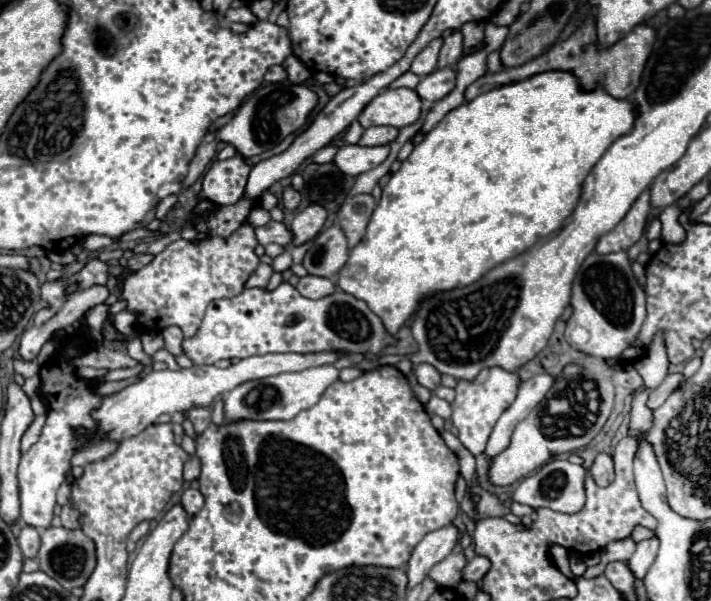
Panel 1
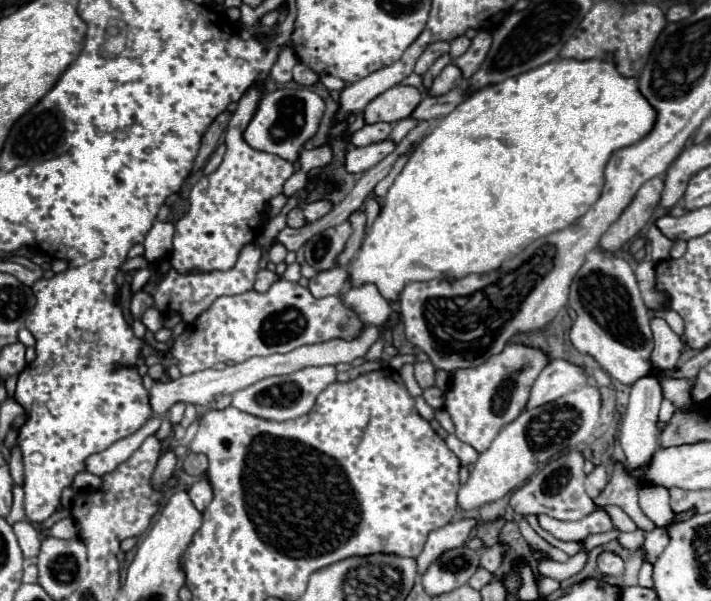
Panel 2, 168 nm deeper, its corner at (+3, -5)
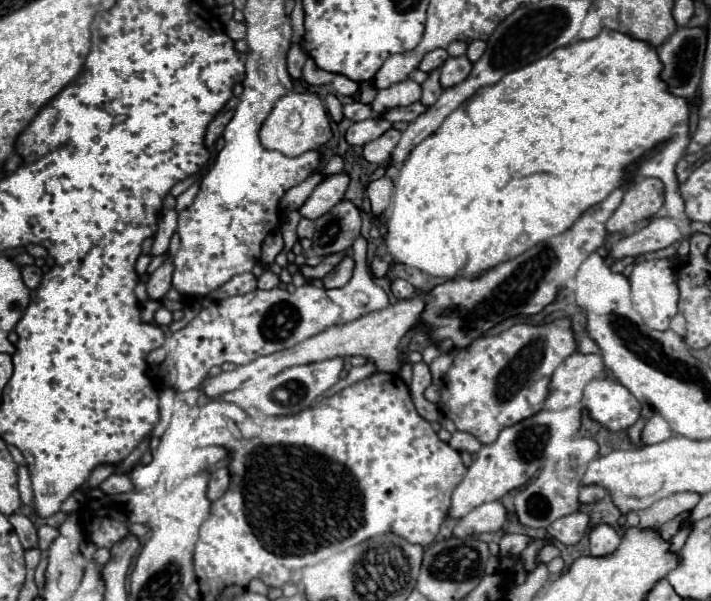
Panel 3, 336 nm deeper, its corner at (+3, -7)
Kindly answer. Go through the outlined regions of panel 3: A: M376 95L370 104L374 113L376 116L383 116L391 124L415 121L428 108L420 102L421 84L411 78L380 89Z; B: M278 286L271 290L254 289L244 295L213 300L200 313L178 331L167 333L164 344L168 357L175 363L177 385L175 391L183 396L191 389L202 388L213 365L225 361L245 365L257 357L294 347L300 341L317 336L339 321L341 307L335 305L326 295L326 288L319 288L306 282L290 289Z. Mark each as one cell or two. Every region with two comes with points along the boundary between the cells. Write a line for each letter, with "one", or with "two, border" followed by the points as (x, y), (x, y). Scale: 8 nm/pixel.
A: two, border (419, 102), (416, 101), (405, 106), (390, 108), (383, 115)
B: one

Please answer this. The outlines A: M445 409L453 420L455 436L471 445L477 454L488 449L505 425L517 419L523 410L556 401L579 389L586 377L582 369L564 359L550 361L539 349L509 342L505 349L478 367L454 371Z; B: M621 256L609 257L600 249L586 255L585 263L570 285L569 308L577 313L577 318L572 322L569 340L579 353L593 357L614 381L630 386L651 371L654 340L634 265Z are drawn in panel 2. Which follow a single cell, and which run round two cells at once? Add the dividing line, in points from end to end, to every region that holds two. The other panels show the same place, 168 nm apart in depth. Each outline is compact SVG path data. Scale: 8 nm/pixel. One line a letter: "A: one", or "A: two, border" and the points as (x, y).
A: two, border (549, 363), (540, 371), (530, 386), (529, 396), (524, 405), (525, 409)
B: one

